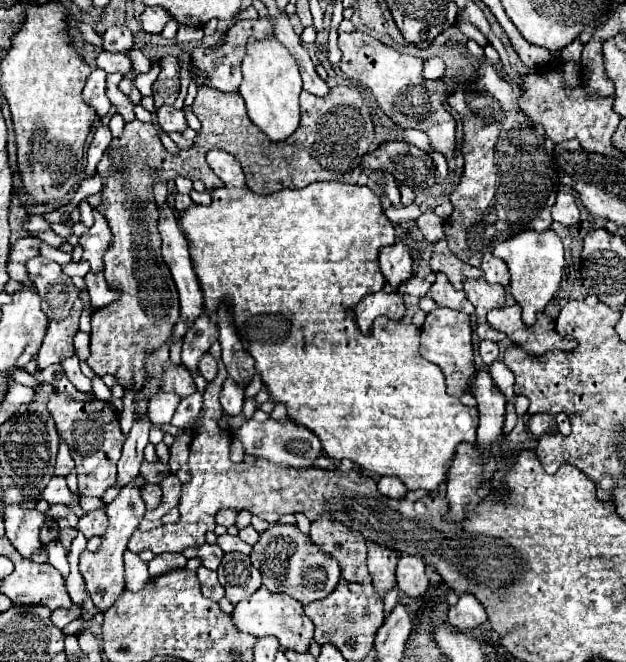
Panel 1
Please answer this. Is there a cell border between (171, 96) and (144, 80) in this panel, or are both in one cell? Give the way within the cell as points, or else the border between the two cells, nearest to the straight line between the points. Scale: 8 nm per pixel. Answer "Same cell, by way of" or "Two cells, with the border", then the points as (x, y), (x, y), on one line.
Two cells, with the border (152, 96), (153, 82), (155, 82), (155, 80), (159, 77), (161, 71), (160, 62)

